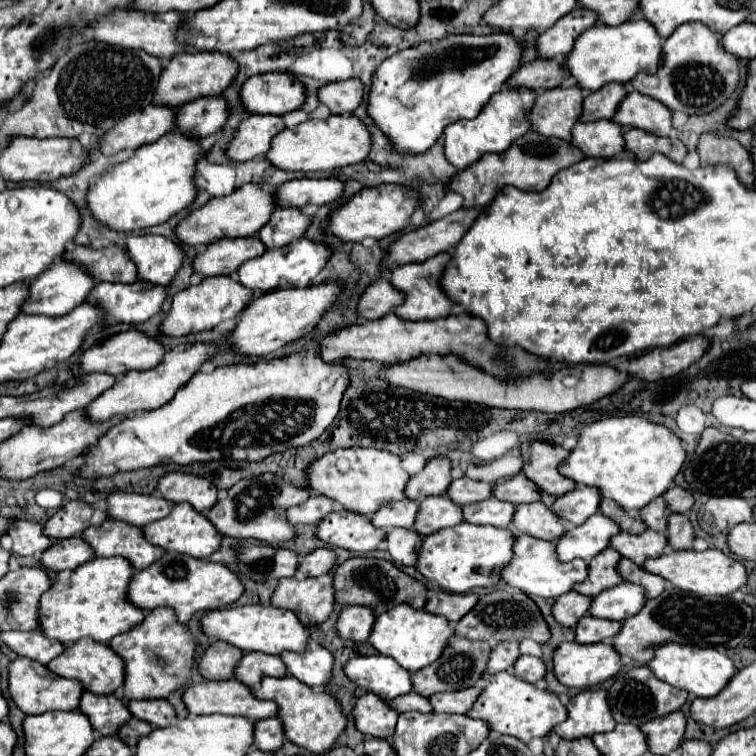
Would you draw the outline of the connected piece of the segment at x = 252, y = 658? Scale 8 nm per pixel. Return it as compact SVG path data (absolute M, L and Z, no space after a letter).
M245 653L235 667L235 679L247 687L257 687L259 679L269 677L283 677L287 671L283 661L277 655L263 655L263 653Z

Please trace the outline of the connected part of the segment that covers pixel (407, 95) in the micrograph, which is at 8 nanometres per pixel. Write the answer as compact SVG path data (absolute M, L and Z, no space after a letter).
M491 33L491 35L451 35L447 39L441 39L441 41L427 41L427 43L419 43L415 47L409 47L409 49L403 49L399 53L395 53L393 57L385 59L379 69L375 71L373 75L373 87L371 87L371 93L369 93L369 115L375 119L375 123L383 129L385 135L389 135L391 143L395 145L395 149L399 153L423 153L427 151L443 133L443 129L457 121L457 119L473 119L481 109L483 105L489 103L489 99L503 87L503 83L515 73L515 69L519 67L521 63L521 57L523 57L523 51L525 51L525 41L523 37L515 37L513 33Z

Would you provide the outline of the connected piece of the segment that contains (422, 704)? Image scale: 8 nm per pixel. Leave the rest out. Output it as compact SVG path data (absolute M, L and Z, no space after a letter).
M413 691L407 693L407 695L401 695L401 697L395 697L393 701L387 703L393 711L399 711L399 713L405 713L405 711L419 711L419 713L429 713L431 711L431 705L427 703L427 699L423 699L421 695L415 695Z

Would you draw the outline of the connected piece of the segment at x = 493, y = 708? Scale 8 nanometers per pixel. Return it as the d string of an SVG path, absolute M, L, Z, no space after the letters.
M507 671L493 675L483 673L481 677L487 683L481 689L473 707L465 715L487 721L489 727L497 733L511 735L523 743L529 743L533 737L545 737L551 731L551 727L555 727L567 717L565 705L559 701L555 693L549 693L547 689L535 689L531 683L523 683L521 679L517 679Z

